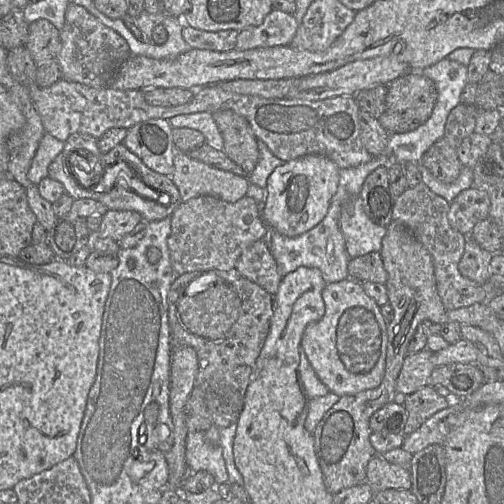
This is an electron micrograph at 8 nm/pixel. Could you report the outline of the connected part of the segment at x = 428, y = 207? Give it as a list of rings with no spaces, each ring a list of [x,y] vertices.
[[[424,183],[407,188],[394,201],[392,220],[405,226],[428,250],[434,264],[436,287],[446,311],[487,303],[501,292],[501,280],[490,279],[483,284],[460,274],[458,264],[463,256],[468,236],[459,233],[448,220],[449,202],[432,192]]]

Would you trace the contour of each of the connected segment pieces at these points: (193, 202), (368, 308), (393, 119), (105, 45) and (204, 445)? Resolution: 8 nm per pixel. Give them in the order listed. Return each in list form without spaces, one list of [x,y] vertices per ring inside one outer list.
[[[200,195],[197,197],[193,197],[187,201],[182,201],[171,215],[171,232],[168,237],[167,244],[170,252],[170,261],[172,268],[177,275],[194,271],[220,271],[233,269],[235,268],[236,261],[240,257],[243,250],[258,240],[266,239],[268,234],[269,227],[265,224],[265,222],[259,215],[258,202],[256,202],[253,198],[247,195],[245,195],[234,203],[228,203],[226,201],[221,200],[220,198],[211,195]]]
[[[350,277],[326,284],[322,291],[322,299],[325,306],[323,317],[306,326],[300,342],[317,377],[329,392],[339,397],[376,388],[384,376],[387,349],[387,323],[380,307],[364,292],[361,282]]]
[[[409,71],[388,85],[385,109],[377,120],[390,134],[414,131],[430,118],[436,100],[437,87],[435,83],[424,76],[422,72]]]
[[[70,4],[66,9],[65,24],[60,30],[60,41],[61,49],[56,60],[61,67],[62,78],[91,87],[109,87],[113,76],[132,56],[128,43],[118,32],[102,24],[85,7],[77,4]]]
[[[188,431],[185,460],[189,470],[210,473],[218,485],[228,481],[222,448],[210,444],[205,439],[204,432]]]

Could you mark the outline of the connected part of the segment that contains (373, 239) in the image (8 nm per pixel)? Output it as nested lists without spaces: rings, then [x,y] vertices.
[[[360,197],[351,199],[343,205],[339,227],[350,259],[371,252],[380,252],[382,239],[387,230],[368,218]]]

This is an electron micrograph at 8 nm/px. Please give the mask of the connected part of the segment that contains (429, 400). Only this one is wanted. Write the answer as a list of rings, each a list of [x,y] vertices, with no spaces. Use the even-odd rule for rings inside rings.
[[[424,386],[406,395],[403,406],[407,412],[407,421],[402,434],[407,436],[415,432],[432,415],[446,409],[448,403],[433,387]]]

